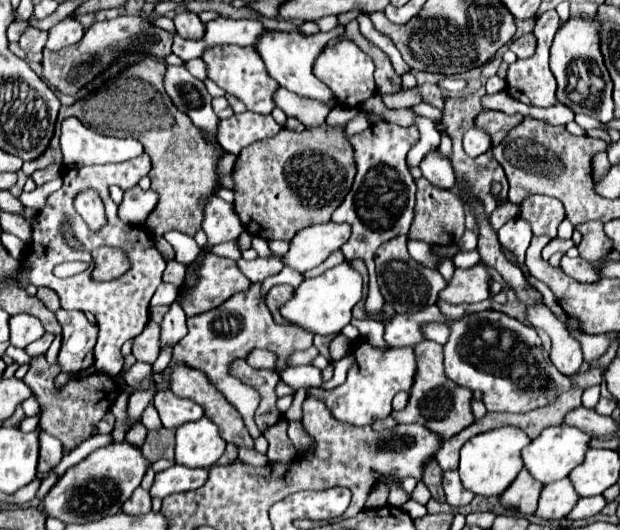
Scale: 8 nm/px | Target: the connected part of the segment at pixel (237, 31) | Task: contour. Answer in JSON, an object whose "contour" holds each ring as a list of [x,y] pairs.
{"contour":[[[221,16],[217,20],[211,20],[207,24],[207,30],[211,32],[211,46],[199,46],[197,56],[201,56],[203,50],[213,46],[225,46],[225,44],[251,46],[265,28],[257,20],[231,20]]]}

